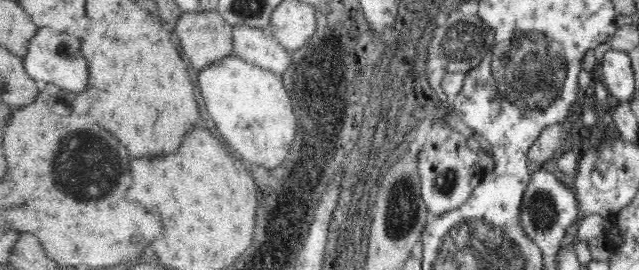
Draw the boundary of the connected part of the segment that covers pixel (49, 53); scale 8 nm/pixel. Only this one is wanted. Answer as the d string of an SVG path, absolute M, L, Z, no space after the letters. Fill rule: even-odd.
M38 27L34 37L30 39L30 43L26 47L26 55L23 57L23 65L25 71L28 72L30 77L39 84L60 84L60 87L64 85L70 85L70 91L76 91L80 89L88 89L88 65L86 65L86 59L82 57L80 53L80 45L78 45L78 39L62 33L62 35L56 35L56 31L50 31L48 27ZM64 41L66 45L66 55L60 57L58 53L58 45Z

